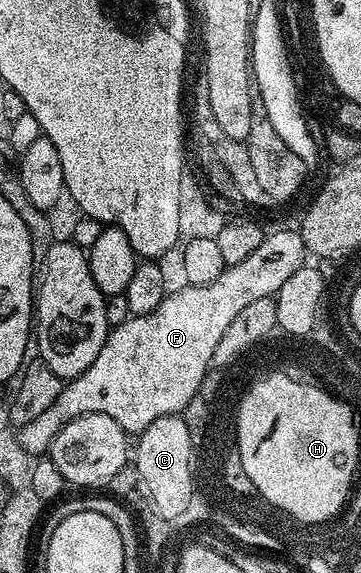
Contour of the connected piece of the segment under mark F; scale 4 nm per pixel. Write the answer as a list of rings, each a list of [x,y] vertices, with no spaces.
[[[282,228],[268,232],[263,238],[261,247],[257,247],[253,255],[245,255],[241,263],[226,266],[223,273],[217,275],[217,279],[213,279],[213,283],[187,284],[184,289],[168,292],[162,303],[153,311],[140,317],[132,315],[125,323],[114,326],[108,332],[101,351],[97,351],[97,359],[93,359],[93,363],[89,363],[89,367],[85,367],[81,375],[70,378],[64,384],[61,395],[57,395],[55,402],[45,411],[41,411],[37,419],[18,426],[17,436],[22,447],[32,455],[46,454],[57,431],[65,423],[69,423],[69,419],[90,413],[109,415],[128,435],[145,432],[149,423],[162,417],[182,414],[198,388],[203,385],[208,376],[207,369],[212,368],[213,351],[217,351],[217,342],[220,341],[221,335],[225,335],[225,327],[229,327],[229,323],[233,323],[233,319],[237,319],[238,313],[248,303],[253,303],[253,299],[274,297],[281,283],[288,281],[293,276],[293,271],[302,267],[308,257],[308,251],[299,234]]]

